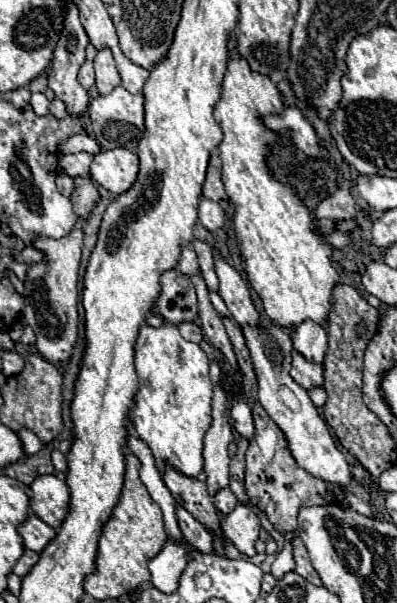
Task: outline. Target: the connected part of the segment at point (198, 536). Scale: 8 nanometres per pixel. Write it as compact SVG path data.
M176 506L176 516L184 540L188 540L188 544L192 544L192 548L196 548L200 554L214 554L214 534L182 506Z

